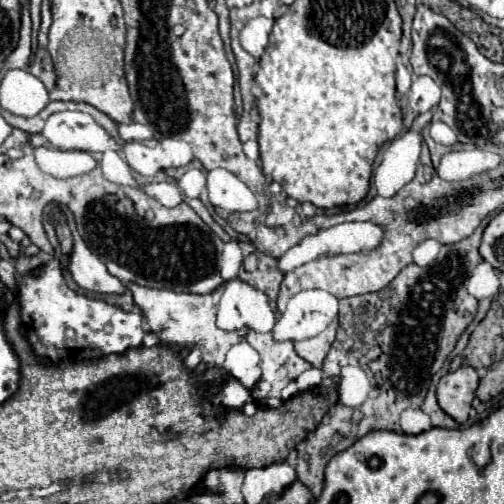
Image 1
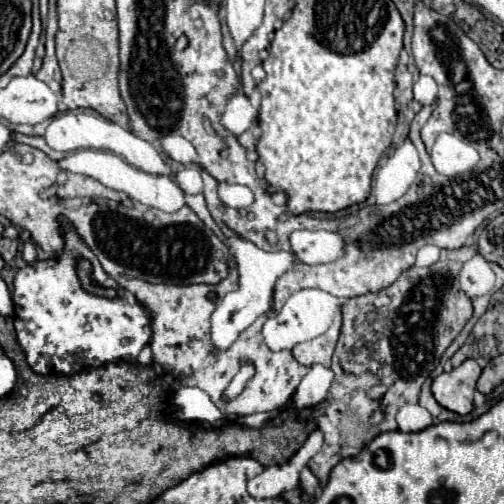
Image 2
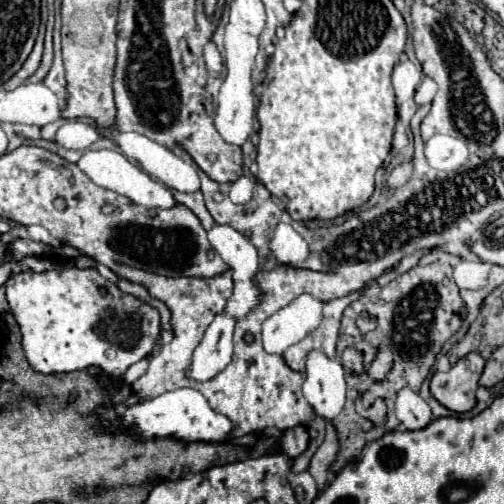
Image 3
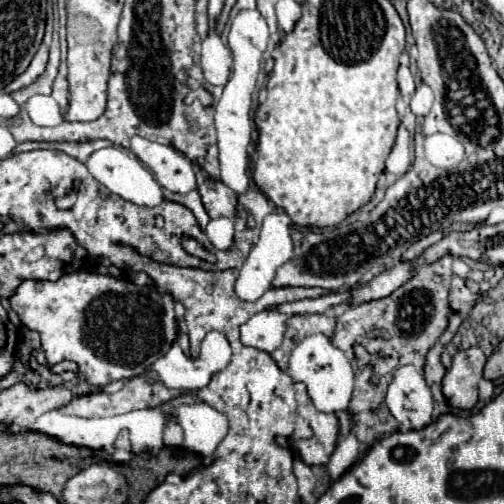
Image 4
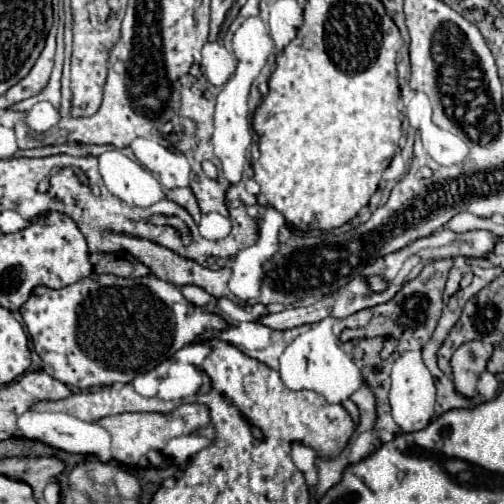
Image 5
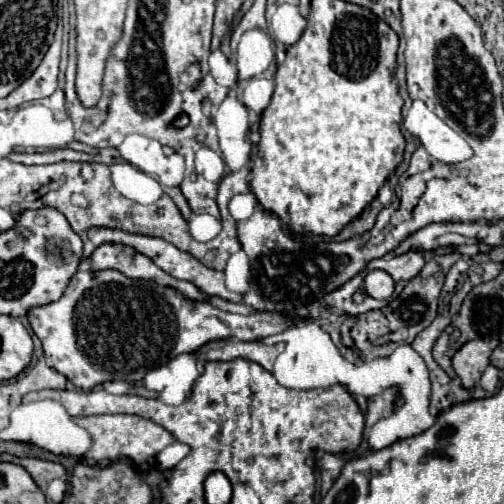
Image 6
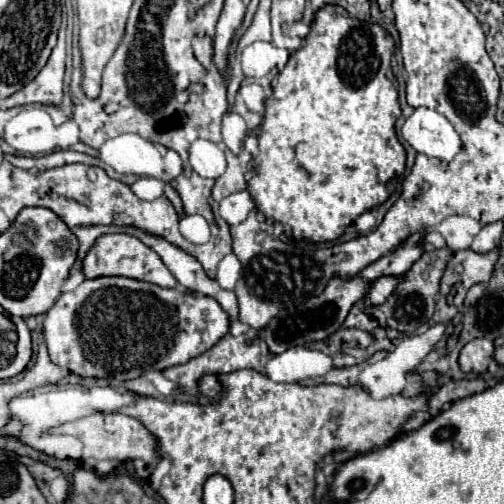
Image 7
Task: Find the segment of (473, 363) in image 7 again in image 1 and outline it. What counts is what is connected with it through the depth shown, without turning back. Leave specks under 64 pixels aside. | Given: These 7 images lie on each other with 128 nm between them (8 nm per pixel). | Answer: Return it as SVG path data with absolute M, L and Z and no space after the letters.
M462 366L456 372L448 372L440 378L436 396L440 408L456 422L466 422L470 404L478 388L478 374L470 366Z

